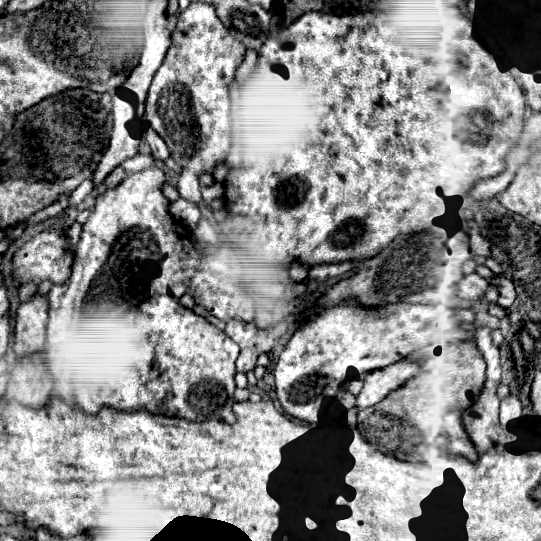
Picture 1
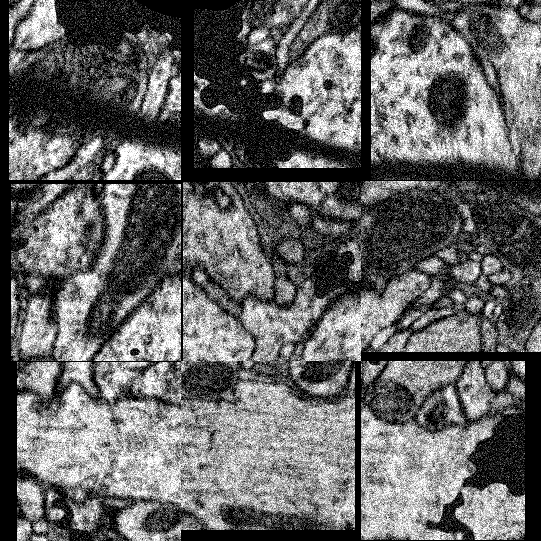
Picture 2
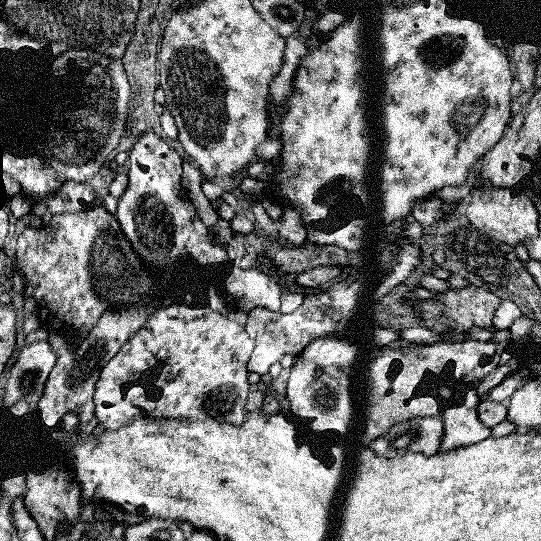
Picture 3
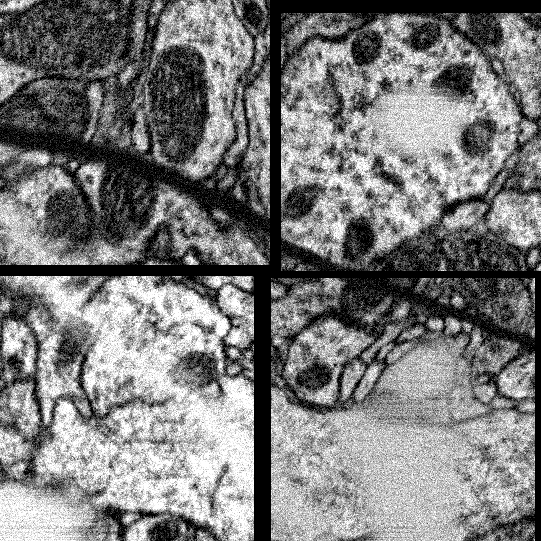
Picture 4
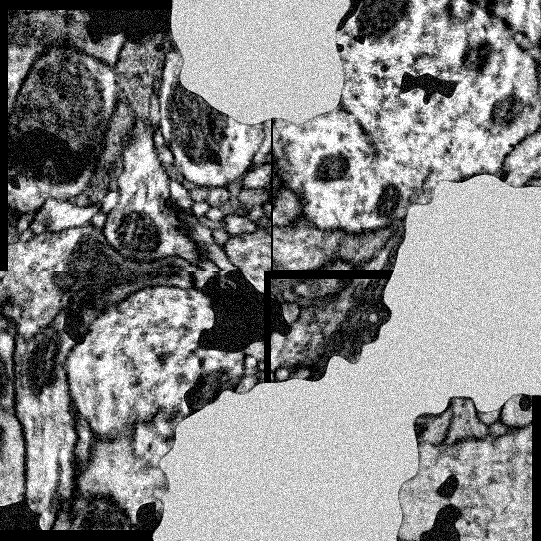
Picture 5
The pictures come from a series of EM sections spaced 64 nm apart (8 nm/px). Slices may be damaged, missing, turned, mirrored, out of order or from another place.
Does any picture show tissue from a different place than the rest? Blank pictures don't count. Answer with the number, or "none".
none

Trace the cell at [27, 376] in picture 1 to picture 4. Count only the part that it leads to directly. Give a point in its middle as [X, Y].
[19, 404]

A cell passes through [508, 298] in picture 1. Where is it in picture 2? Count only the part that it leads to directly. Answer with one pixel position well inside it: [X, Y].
[492, 267]

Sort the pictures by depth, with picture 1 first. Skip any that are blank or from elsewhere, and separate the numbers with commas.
1, 2, 4, 3, 5

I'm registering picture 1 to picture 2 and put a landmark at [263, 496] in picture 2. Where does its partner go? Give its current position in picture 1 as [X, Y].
[262, 531]

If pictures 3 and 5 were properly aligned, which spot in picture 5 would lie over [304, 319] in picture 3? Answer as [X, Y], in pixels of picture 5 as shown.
[298, 335]

